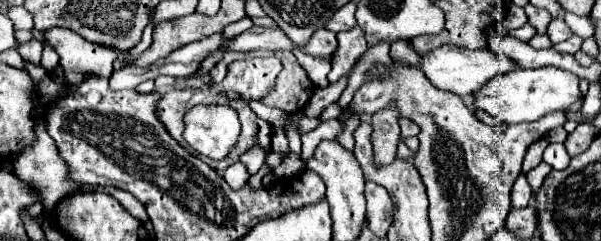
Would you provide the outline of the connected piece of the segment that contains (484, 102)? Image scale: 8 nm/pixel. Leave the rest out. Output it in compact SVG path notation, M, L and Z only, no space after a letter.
M555 66L543 68L517 68L505 74L493 76L485 86L473 92L473 108L487 112L489 116L517 124L517 122L533 122L547 112L557 112L579 100L579 78L567 70Z

